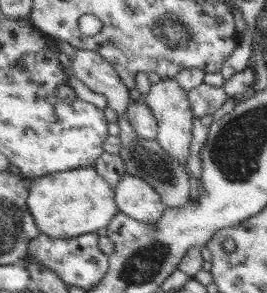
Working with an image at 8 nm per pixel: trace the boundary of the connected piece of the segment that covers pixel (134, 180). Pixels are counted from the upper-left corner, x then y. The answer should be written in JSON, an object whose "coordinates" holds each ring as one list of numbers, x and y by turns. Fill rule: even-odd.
{"coordinates":[[128,172,116,188,119,210,139,222,157,224,167,209,161,195,139,176]]}

